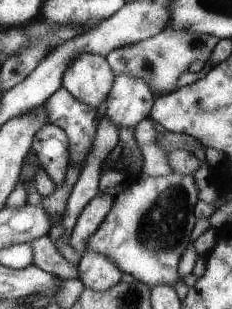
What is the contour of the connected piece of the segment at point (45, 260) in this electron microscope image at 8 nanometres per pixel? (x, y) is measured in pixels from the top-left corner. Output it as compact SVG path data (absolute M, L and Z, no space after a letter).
M41 235L30 241L32 248L31 262L43 272L62 279L78 279L78 268L68 263L47 235Z

